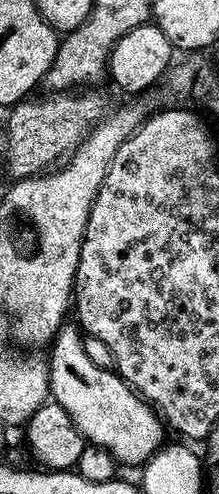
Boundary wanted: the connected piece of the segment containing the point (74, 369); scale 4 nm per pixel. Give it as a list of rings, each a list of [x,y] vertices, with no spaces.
[[[75,326],[72,327],[61,327],[50,344],[52,355],[48,385],[51,398],[62,405],[66,413],[70,413],[74,425],[83,433],[85,440],[108,451],[117,464],[147,463],[165,442],[166,428],[160,416],[152,404],[141,399],[115,370],[94,365],[94,361],[86,357],[81,332]]]

